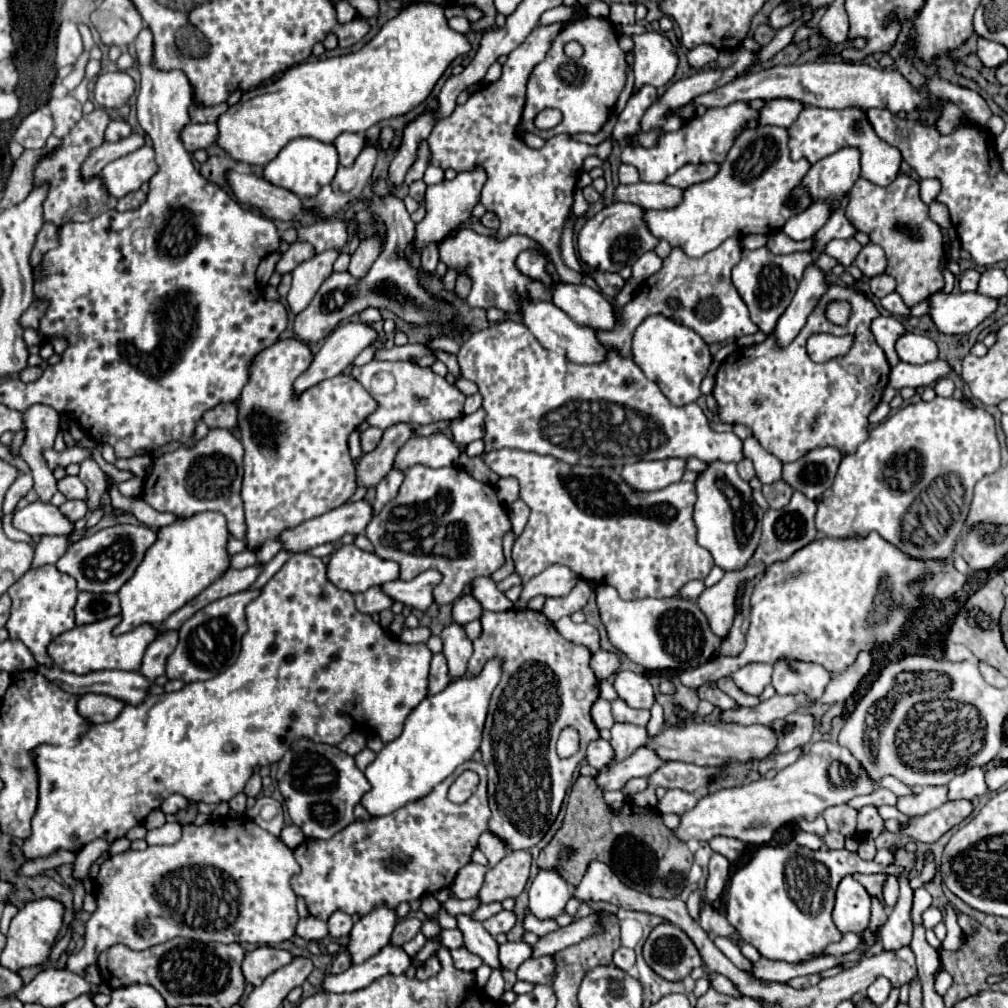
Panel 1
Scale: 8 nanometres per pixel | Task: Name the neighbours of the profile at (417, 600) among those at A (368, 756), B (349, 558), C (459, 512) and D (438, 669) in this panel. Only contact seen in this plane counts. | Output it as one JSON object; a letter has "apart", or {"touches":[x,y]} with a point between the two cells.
{"A":"apart","B":{"touches":[389,581]},"C":{"touches":[422,572]},"D":"apart"}

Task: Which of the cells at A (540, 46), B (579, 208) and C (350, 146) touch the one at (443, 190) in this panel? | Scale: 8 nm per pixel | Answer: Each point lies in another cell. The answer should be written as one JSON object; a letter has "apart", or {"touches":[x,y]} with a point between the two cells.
{"A":{"touches":[486,177]},"B":"apart","C":"apart"}

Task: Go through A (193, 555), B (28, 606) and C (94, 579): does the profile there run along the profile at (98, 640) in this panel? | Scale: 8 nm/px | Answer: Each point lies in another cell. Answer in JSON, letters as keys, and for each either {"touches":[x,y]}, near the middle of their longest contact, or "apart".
{"A":{"touches":[130,630]},"B":{"touches":[55,638]},"C":"apart"}

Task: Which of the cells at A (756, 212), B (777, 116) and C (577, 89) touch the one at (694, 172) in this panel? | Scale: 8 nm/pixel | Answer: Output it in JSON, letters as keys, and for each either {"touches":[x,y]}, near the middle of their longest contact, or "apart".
{"A":{"touches":[705,180]},"B":"apart","C":"apart"}

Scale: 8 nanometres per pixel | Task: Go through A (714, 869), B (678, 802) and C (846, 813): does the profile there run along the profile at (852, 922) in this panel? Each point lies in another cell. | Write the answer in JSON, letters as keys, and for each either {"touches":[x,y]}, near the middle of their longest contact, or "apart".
{"A":"apart","B":"apart","C":"apart"}

